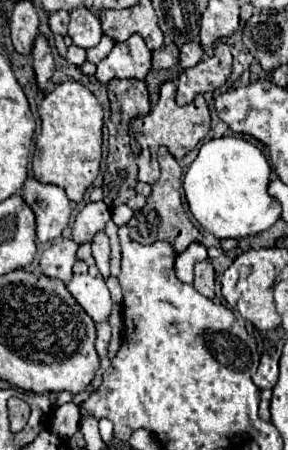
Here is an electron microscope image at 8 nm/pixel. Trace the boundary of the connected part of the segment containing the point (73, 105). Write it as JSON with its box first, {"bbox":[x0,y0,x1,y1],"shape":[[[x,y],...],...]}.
{"bbox":[32,81,104,203],"shape":[[[66,81],[56,85],[56,89],[42,99],[38,115],[42,121],[42,129],[36,139],[38,157],[32,165],[34,179],[46,185],[62,187],[70,201],[80,203],[86,189],[92,185],[100,171],[104,125],[102,105],[84,85],[80,85],[78,81]]]}

